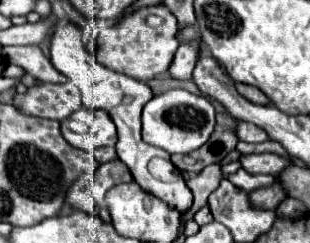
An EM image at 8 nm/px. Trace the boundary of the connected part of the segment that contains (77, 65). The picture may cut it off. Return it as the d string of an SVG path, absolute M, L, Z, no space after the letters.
M59 22L57 28L51 34L51 44L49 44L49 58L53 62L53 66L65 74L79 90L83 96L83 104L89 110L105 110L109 114L109 118L115 122L117 126L117 134L119 134L119 142L117 142L117 156L119 160L131 170L135 182L151 192L153 196L165 200L167 204L175 206L179 212L187 210L191 206L191 190L187 188L187 184L183 182L183 178L177 178L173 182L161 182L157 178L153 178L147 170L147 164L153 156L161 156L161 158L169 158L169 154L165 150L157 150L149 144L143 142L141 138L141 108L145 106L145 102L149 102L153 98L151 88L145 82L139 82L135 78L129 78L125 74L113 72L101 64L95 62L93 54L85 48L83 40L81 40L81 30L73 24L73 22Z

